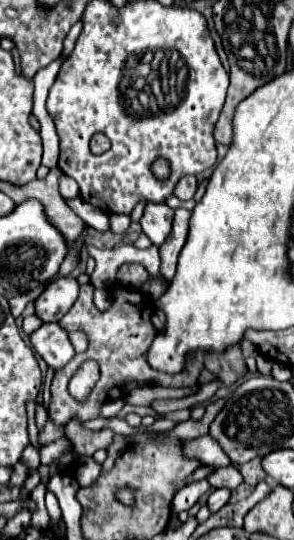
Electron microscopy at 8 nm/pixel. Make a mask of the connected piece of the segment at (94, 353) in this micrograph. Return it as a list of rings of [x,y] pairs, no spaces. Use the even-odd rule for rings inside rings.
[[[81,285],[81,293],[79,299],[75,301],[75,305],[69,309],[69,313],[61,319],[61,325],[71,333],[71,331],[85,331],[85,335],[89,337],[89,349],[81,355],[75,355],[63,369],[55,371],[53,377],[53,385],[51,385],[51,405],[49,405],[49,413],[53,417],[55,423],[65,425],[73,415],[77,415],[81,421],[89,421],[99,417],[99,409],[103,405],[103,401],[107,399],[123,399],[125,395],[129,395],[129,391],[133,391],[135,387],[147,387],[147,385],[169,385],[169,387],[187,387],[187,385],[195,385],[197,377],[203,369],[203,361],[197,363],[197,359],[189,359],[187,369],[183,373],[177,375],[167,375],[167,373],[159,373],[149,369],[149,363],[145,359],[145,353],[149,349],[149,345],[153,343],[157,331],[151,325],[151,315],[153,315],[153,305],[137,291],[127,291],[125,287],[117,293],[113,293],[113,305],[109,311],[99,311],[93,305],[93,285]],[[83,361],[97,361],[99,363],[100,378],[93,391],[87,397],[87,405],[83,401],[77,401],[67,385],[71,381],[71,377],[75,375],[75,371],[81,367]]]

